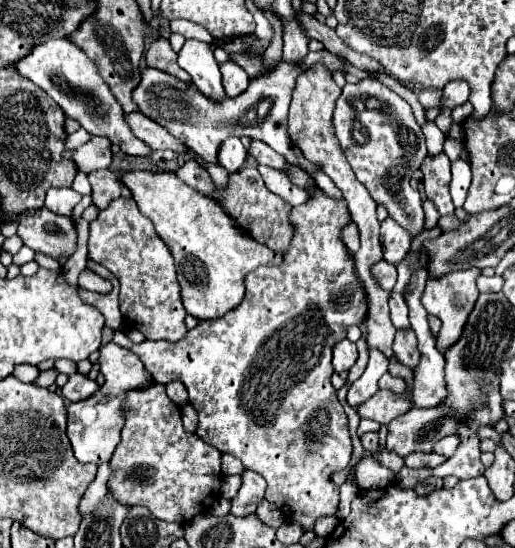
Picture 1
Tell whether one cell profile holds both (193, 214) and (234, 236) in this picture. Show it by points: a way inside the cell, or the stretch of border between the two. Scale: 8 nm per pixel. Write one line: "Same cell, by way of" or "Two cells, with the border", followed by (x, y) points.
Same cell, by way of (189, 227), (205, 226)

